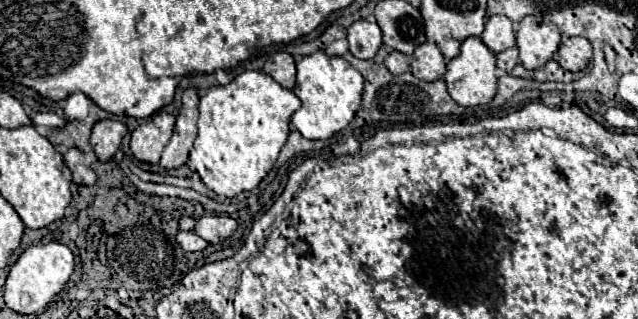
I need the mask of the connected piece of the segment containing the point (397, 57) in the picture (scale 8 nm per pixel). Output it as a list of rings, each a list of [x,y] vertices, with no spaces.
[[[391,51],[387,57],[385,57],[385,65],[391,73],[399,75],[399,73],[405,73],[409,71],[409,61],[407,61],[407,55],[399,53],[399,51]]]

